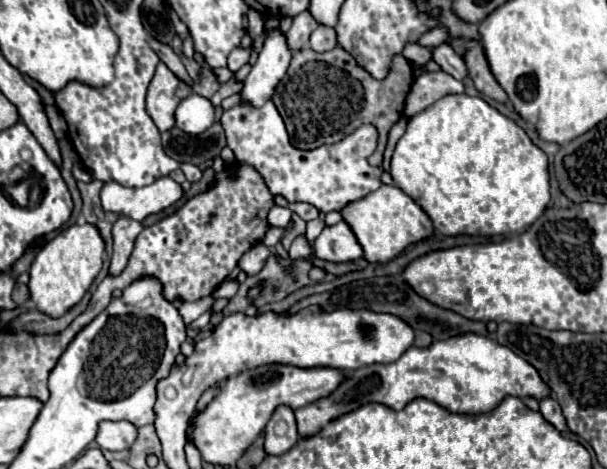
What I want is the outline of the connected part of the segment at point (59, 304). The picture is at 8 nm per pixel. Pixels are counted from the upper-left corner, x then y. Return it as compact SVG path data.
M91 224L69 226L63 232L59 232L53 240L49 240L37 252L29 268L29 276L31 276L29 292L35 308L47 314L49 318L61 318L65 312L69 312L97 278L103 264L103 252L105 252L105 244L99 236L99 230Z

